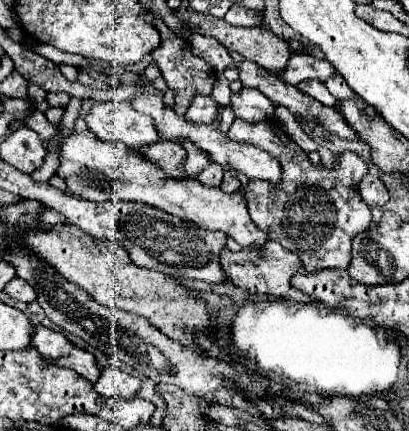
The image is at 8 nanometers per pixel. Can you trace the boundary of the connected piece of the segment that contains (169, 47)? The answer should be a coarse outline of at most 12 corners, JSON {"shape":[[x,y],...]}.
{"shape":[[162,20],[152,52],[176,110],[212,94],[216,72]]}

